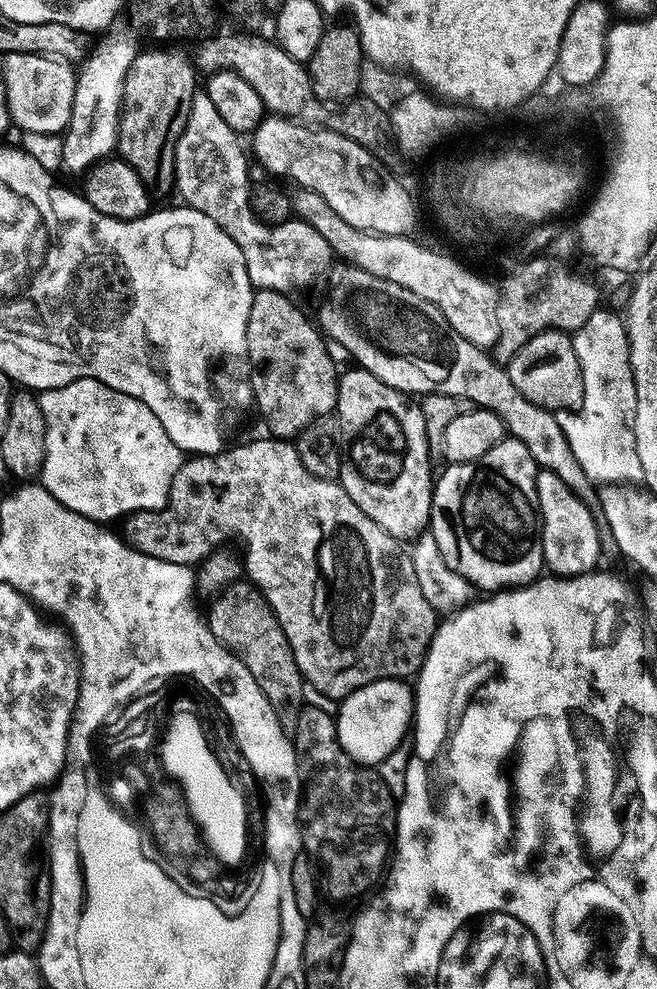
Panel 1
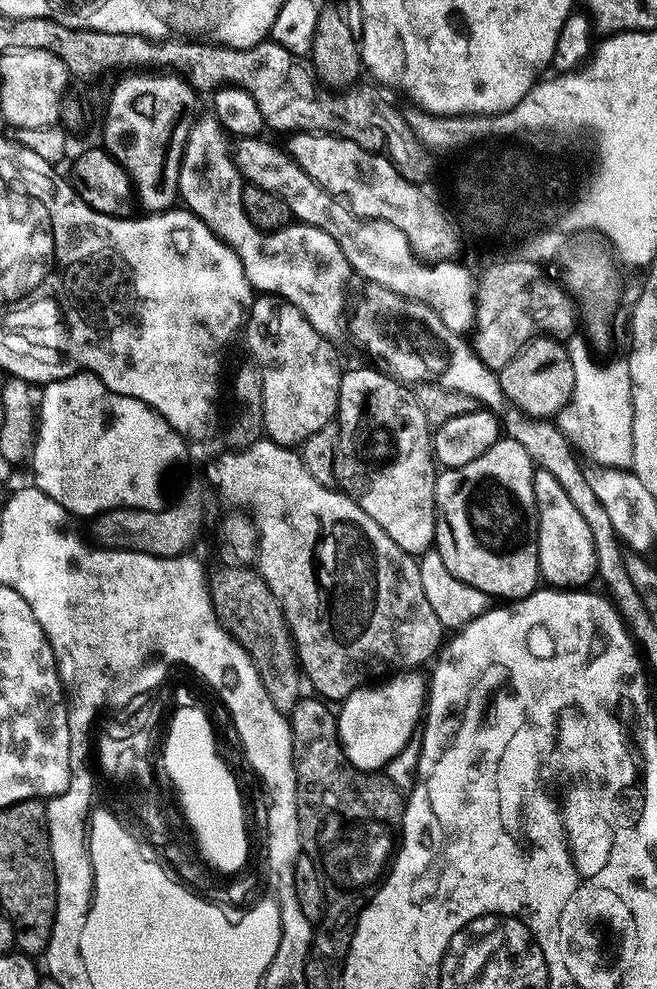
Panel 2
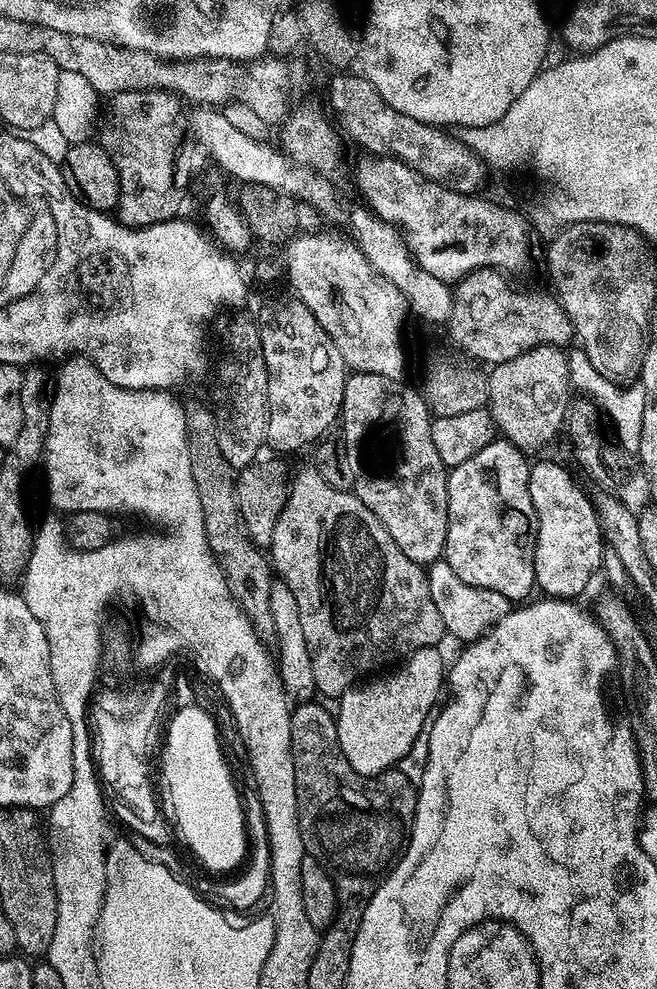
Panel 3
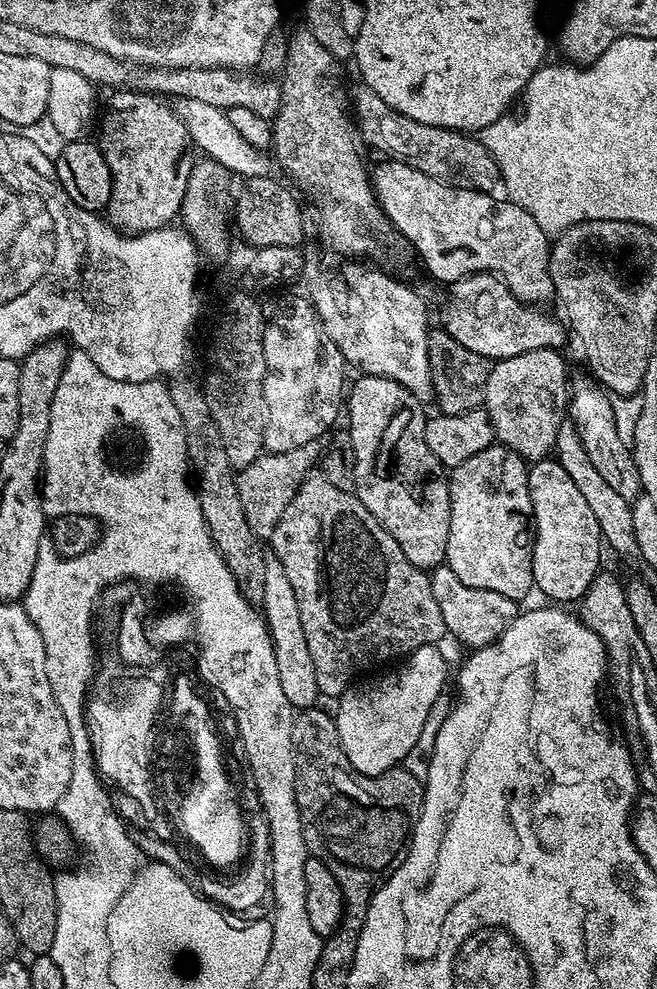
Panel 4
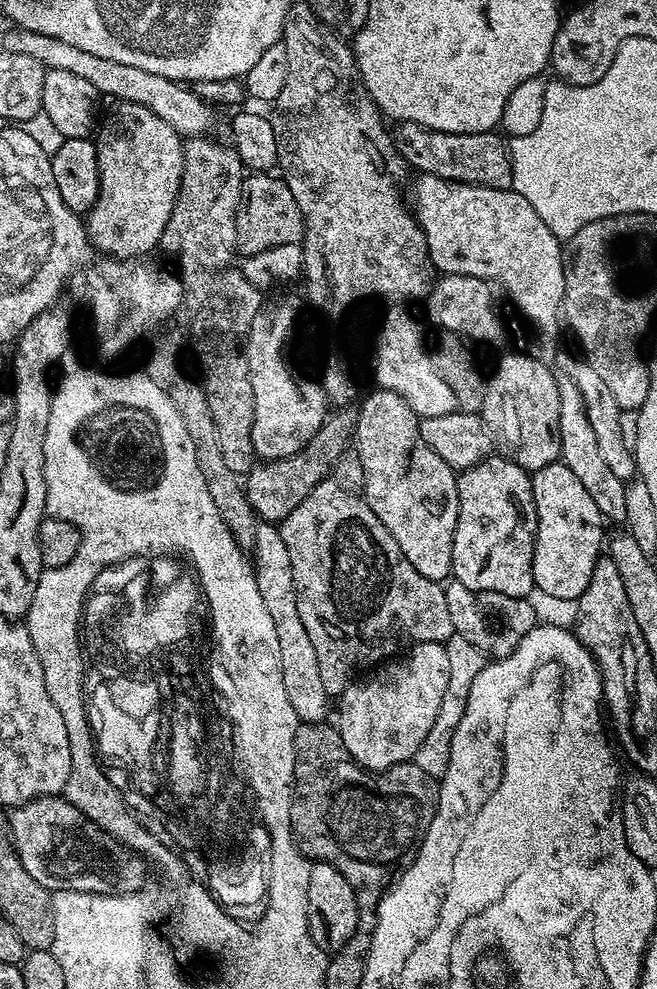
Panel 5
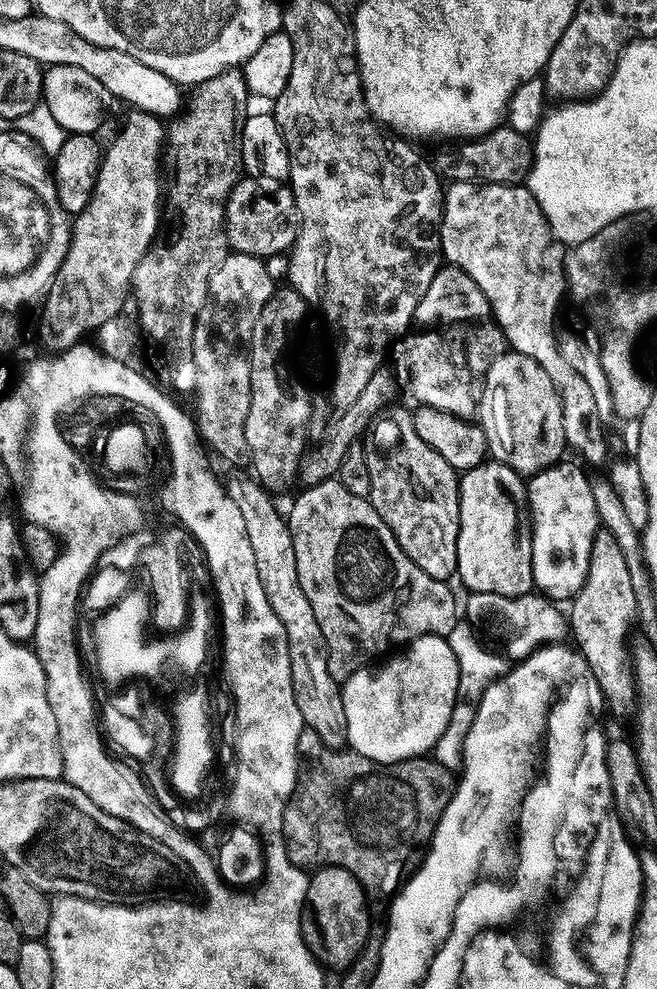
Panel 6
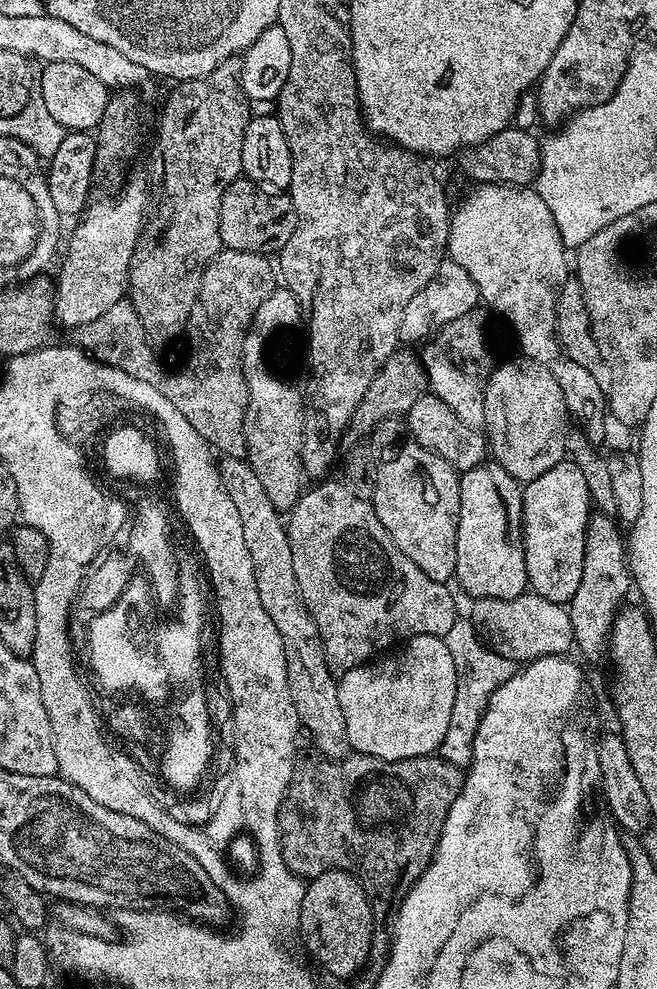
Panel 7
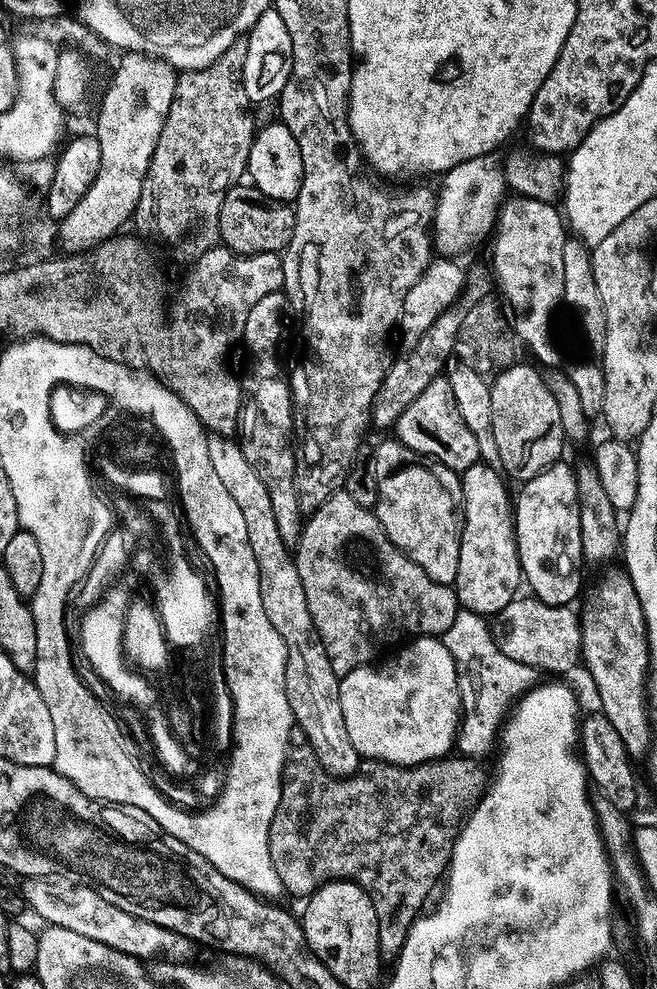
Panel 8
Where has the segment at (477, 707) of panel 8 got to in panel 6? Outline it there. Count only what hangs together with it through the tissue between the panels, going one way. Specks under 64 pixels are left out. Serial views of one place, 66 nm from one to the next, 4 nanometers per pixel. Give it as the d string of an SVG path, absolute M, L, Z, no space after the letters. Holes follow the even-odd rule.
M458 622L454 630L446 637L450 650L454 650L454 658L458 658L458 674L460 675L460 693L459 699L472 700L470 704L458 702L450 714L450 722L446 722L446 730L442 730L442 736L438 738L434 749L434 758L443 768L456 770L464 762L464 739L470 730L470 722L476 713L476 704L472 702L479 701L484 689L494 680L499 680L505 672L508 671L510 664L504 656L495 651L487 652L483 648L481 637L466 622Z

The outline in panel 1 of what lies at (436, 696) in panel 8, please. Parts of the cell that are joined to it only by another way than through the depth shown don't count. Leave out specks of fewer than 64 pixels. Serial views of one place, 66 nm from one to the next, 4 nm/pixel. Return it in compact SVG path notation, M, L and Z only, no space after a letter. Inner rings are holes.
M407 679L375 680L339 701L336 733L342 750L356 763L379 766L398 745L405 743L414 724L414 688Z

